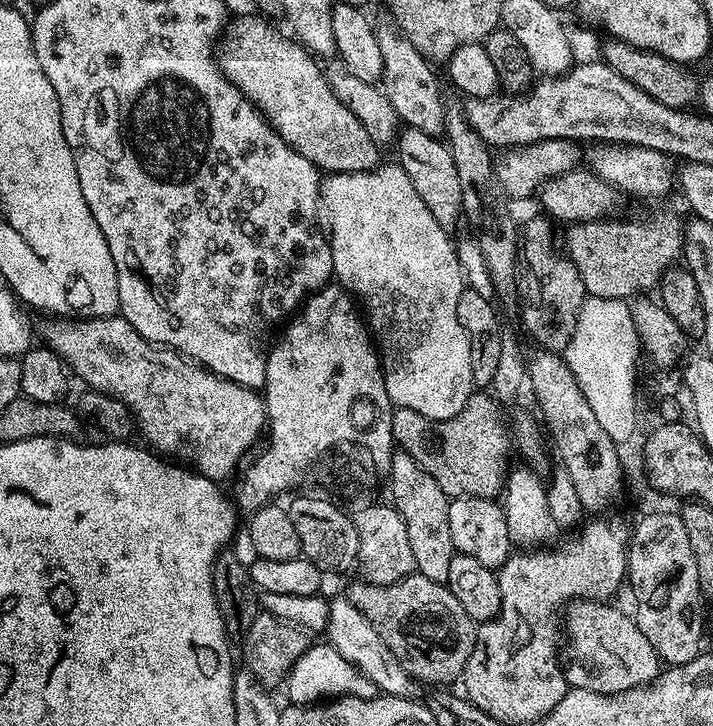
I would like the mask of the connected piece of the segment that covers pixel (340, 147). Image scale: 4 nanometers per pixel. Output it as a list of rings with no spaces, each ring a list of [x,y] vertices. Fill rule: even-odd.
[[[251,15],[227,25],[218,52],[224,76],[255,104],[282,139],[321,173],[369,172],[377,167],[381,149],[366,134],[366,126],[338,102],[325,69],[316,65],[317,57],[291,35],[283,36],[271,28],[265,17]]]

